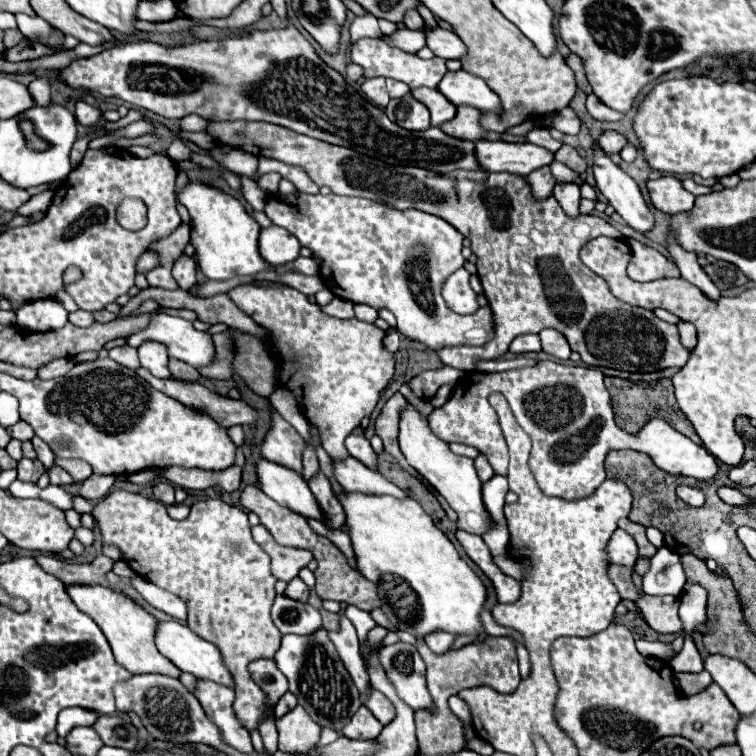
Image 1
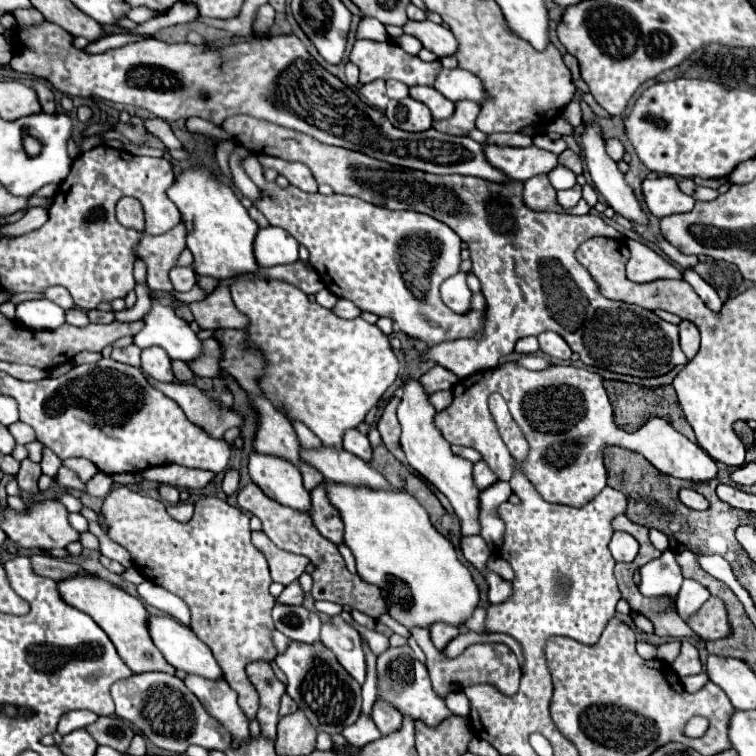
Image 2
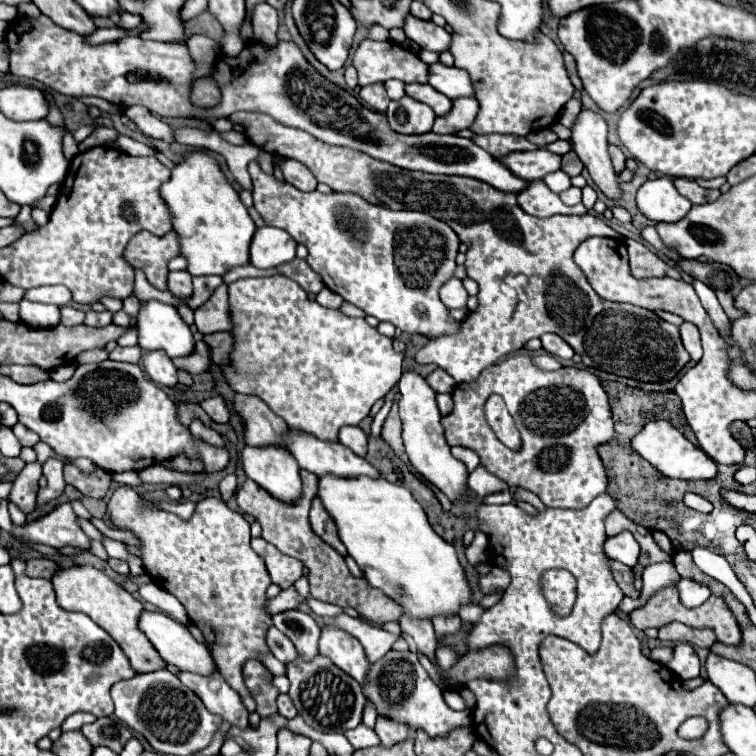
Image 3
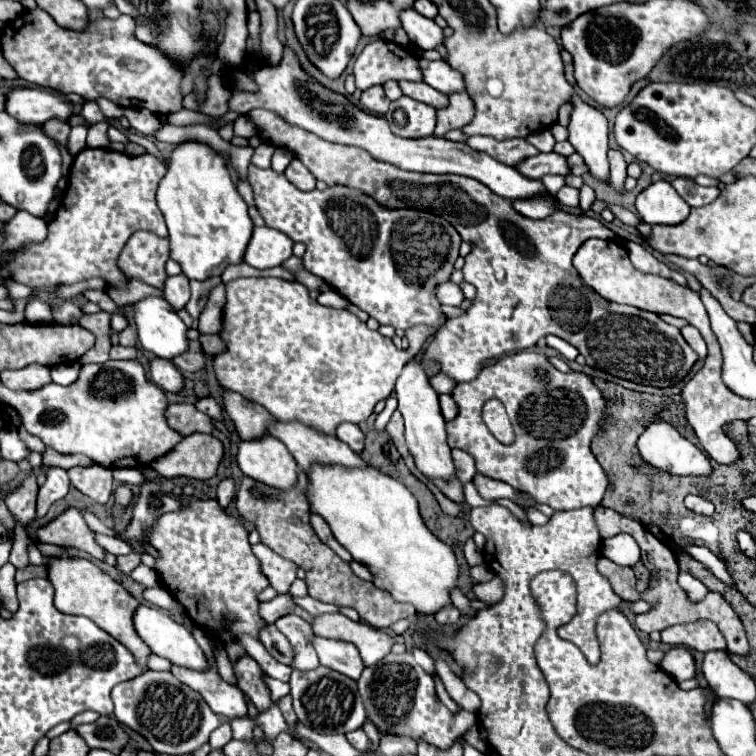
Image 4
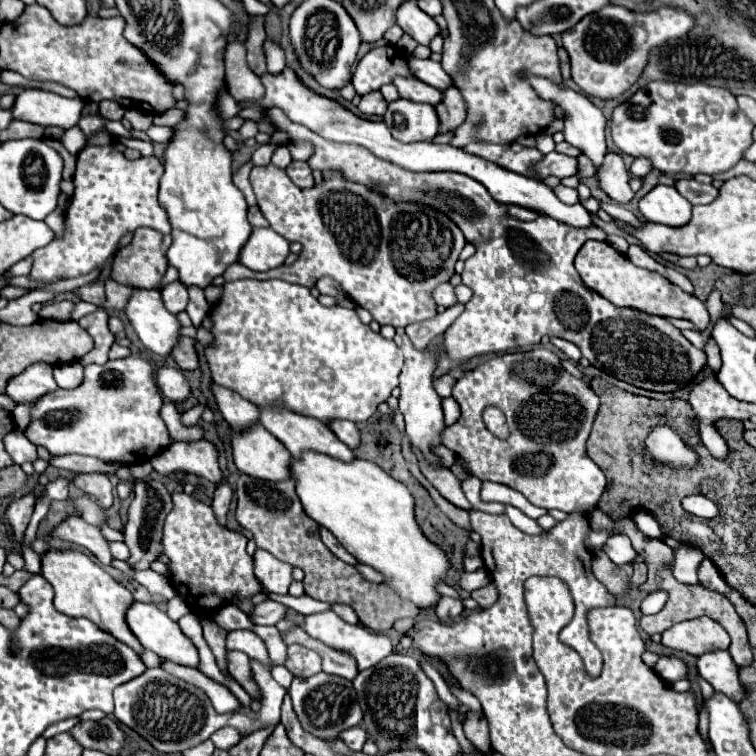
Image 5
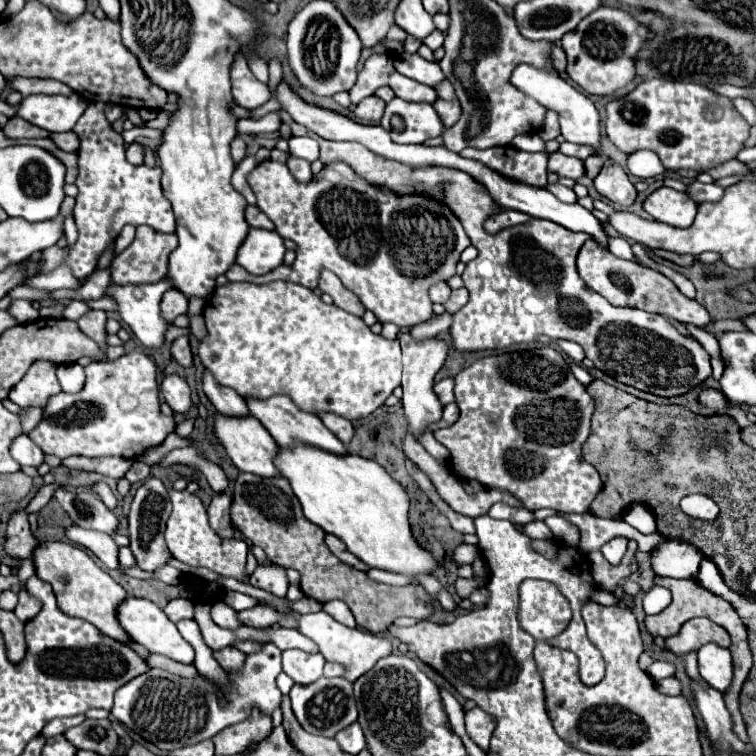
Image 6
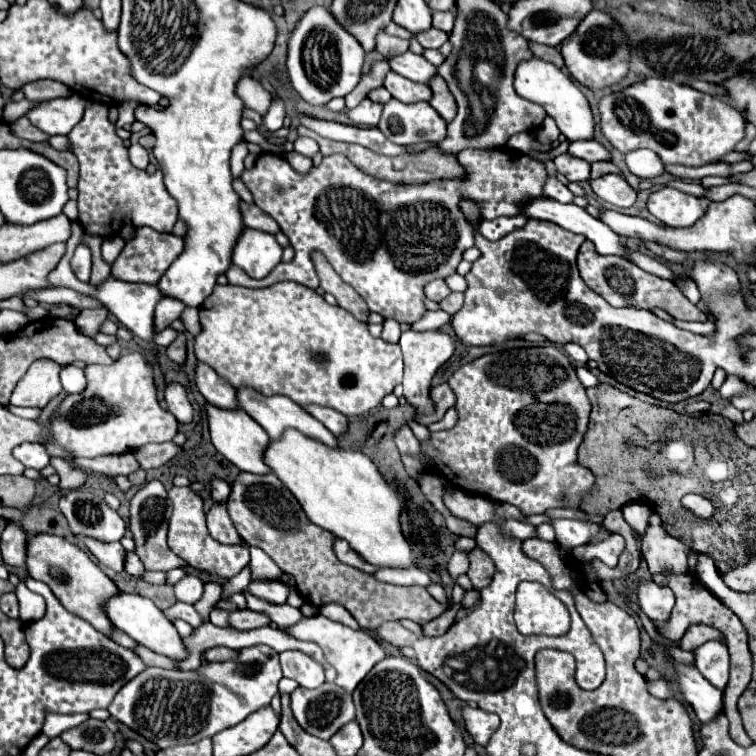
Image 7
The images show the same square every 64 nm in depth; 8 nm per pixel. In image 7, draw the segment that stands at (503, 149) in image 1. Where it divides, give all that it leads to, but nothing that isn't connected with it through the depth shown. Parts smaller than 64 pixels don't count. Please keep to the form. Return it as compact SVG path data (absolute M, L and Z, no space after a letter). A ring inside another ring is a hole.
M560 154L554 158L554 164L560 174L564 174L570 182L584 182L590 180L590 162L580 160L572 154Z

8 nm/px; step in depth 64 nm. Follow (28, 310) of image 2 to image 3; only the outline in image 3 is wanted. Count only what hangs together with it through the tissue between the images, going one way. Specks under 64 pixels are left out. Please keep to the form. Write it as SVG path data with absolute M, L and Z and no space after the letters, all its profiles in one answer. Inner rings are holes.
M22 300L20 302L20 320L32 328L52 328L60 324L60 308L52 304L40 304Z

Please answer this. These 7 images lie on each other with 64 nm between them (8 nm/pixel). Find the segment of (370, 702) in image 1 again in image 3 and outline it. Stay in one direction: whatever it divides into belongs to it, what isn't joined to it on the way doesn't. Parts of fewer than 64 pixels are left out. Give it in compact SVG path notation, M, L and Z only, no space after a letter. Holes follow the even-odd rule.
M378 718L376 722L376 734L380 738L380 744L390 748L392 744L398 744L400 740L408 740L408 728L404 724L398 724L388 718Z

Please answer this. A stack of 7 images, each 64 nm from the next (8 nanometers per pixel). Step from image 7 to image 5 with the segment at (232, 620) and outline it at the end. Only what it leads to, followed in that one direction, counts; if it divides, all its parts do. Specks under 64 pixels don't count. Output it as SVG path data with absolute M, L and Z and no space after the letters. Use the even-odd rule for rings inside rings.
M264 600L262 604L254 606L250 612L250 620L254 624L264 624L264 626L274 626L278 620L282 620L286 614L286 606L274 602L274 600Z

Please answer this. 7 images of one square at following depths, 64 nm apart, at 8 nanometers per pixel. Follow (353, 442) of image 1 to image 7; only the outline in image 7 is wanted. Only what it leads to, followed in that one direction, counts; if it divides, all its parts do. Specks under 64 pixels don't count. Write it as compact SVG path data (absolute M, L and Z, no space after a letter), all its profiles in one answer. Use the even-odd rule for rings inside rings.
M310 404L310 406L302 406L310 416L314 416L318 422L322 422L334 436L340 436L346 432L348 428L348 418L332 408L324 408L324 406L316 406L316 404Z

